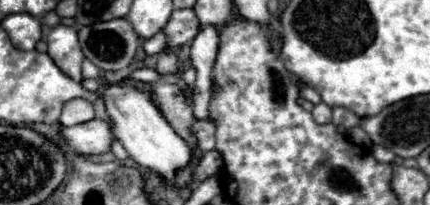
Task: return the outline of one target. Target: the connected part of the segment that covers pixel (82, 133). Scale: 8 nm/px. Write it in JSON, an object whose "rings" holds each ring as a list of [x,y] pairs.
{"rings":[[[92,119],[72,127],[60,127],[60,135],[64,137],[66,145],[80,155],[110,151],[110,143],[114,137],[110,123],[102,119]]]}

